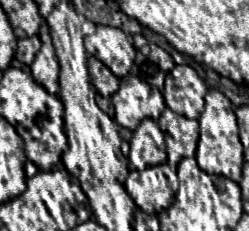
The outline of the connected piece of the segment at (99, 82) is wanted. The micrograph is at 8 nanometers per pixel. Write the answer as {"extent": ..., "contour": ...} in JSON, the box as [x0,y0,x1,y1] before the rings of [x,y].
{"extent":[88,56,120,98],"contour":[[[94,56],[88,58],[88,72],[90,72],[90,82],[92,82],[92,86],[94,86],[104,98],[110,98],[110,96],[116,92],[120,80],[118,80],[98,58],[94,58]]]}

